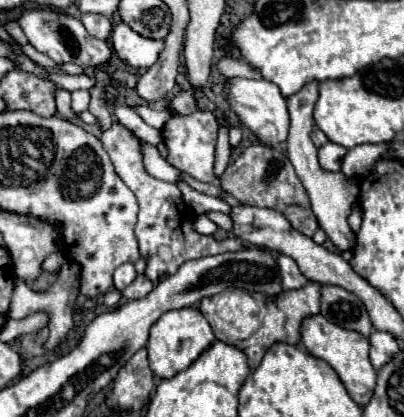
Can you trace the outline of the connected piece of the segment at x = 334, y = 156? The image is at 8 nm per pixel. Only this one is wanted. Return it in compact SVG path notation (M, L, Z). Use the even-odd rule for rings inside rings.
M327 142L325 146L319 148L319 164L325 168L325 170L331 170L331 172L339 172L341 170L341 160L343 156L347 154L347 150L335 142Z

